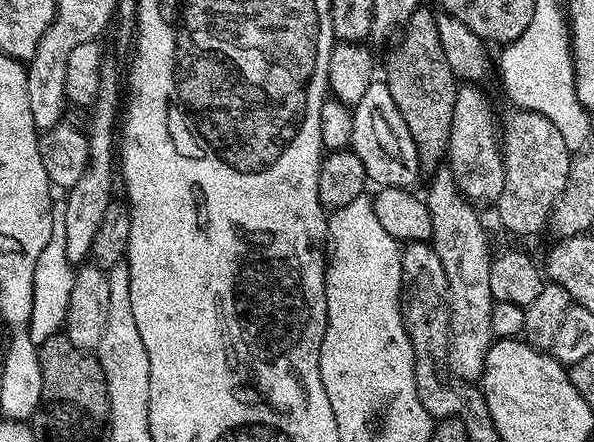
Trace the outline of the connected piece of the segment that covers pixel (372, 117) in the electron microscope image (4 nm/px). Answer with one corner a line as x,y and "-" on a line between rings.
375,79
371,87
367,87
363,99
359,99
359,103
352,106
352,110
355,131
351,148
355,155
359,155
363,167
367,167
370,182
377,187
413,187
417,176
423,172
423,166
417,148
413,146
411,131
384,80

